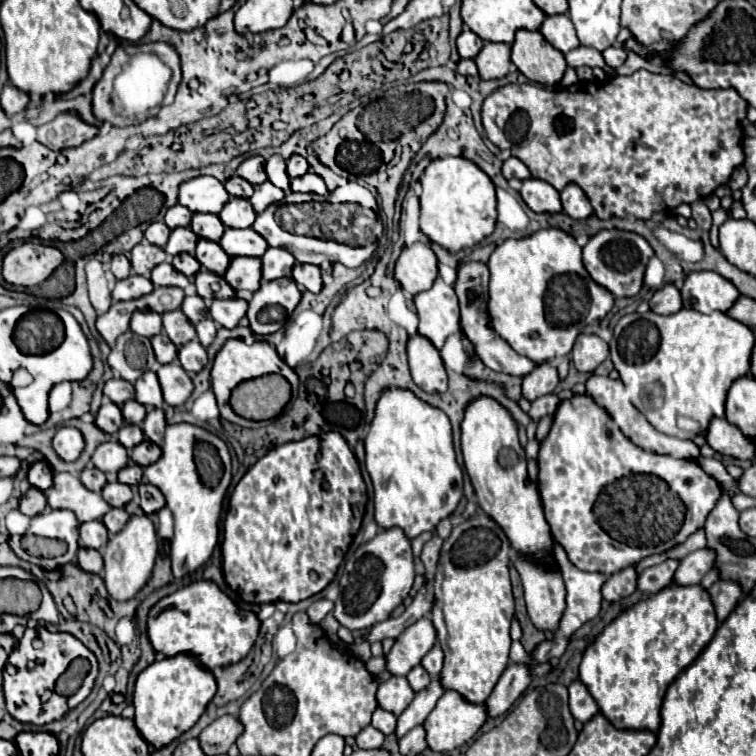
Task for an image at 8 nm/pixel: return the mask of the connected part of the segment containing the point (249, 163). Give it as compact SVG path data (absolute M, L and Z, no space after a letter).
M253 156L253 158L247 158L245 162L239 164L237 174L251 184L263 184L267 180L267 174L265 174L263 166L265 166L265 158L263 156Z

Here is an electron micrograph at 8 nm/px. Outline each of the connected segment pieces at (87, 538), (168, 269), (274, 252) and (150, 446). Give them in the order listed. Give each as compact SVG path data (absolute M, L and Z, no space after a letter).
M83 522L81 524L81 540L83 540L83 546L87 548L103 548L107 544L107 528L103 526L103 522Z
M161 262L159 266L153 268L153 272L151 272L151 282L153 282L155 286L177 286L177 288L187 288L189 278L183 276L183 274L179 274L179 272L171 266L171 262Z
M269 248L261 260L263 260L263 278L265 280L291 278L291 270L295 264L295 258L291 252L287 252L283 248Z
M143 440L139 446L131 450L131 460L143 468L157 462L159 456L161 456L161 448L151 440Z

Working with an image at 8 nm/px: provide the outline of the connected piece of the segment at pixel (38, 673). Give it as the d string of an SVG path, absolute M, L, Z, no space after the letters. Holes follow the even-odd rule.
M41 626L29 628L29 636L27 636L27 630L25 630L25 634L19 640L17 648L9 656L9 662L17 668L17 674L3 675L3 690L5 690L7 710L9 710L9 714L15 720L37 724L37 726L43 726L43 724L49 724L53 720L63 718L71 708L75 708L79 702L83 702L94 687L99 673L99 663L97 658L95 658L95 654L83 642L79 642L73 634L67 634L67 632L47 632ZM33 636L43 642L43 648L39 648L39 650L33 648ZM79 656L89 660L91 669L84 679L81 688L71 698L59 696L55 692L55 680L67 670L69 662L73 658L79 658Z

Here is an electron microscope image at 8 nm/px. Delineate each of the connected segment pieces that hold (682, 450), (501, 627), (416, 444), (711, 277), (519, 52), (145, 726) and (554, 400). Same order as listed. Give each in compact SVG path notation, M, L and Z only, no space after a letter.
M589 376L587 382L585 382L585 388L587 388L587 394L601 406L607 410L607 414L613 418L613 422L621 428L621 432L633 442L637 444L639 448L647 450L647 452L657 452L657 454L667 454L667 456L673 456L673 458L691 458L691 460L697 460L701 454L699 454L699 446L693 442L693 440L683 440L683 438L675 438L675 436L667 436L659 430L655 430L647 418L631 404L631 400L627 398L625 394L625 386L621 380L611 380L607 376Z
M479 514L477 518L469 518L453 528L451 536L443 542L441 558L435 572L433 584L435 602L431 608L431 622L437 632L437 642L445 652L445 662L439 680L443 682L445 690L459 692L471 704L483 704L487 700L499 676L509 664L509 648L511 648L509 624L513 618L509 550L511 544L503 534L503 530L487 514Z
M393 388L385 390L377 402L375 418L371 430L365 438L365 466L373 482L373 500L375 500L375 522L381 528L401 528L411 540L421 532L435 530L435 526L451 516L463 496L463 472L455 460L451 422L443 410L433 408L419 400L413 392Z
M691 272L681 288L683 308L709 312L727 312L739 298L739 290L715 272Z
M519 30L511 48L513 64L531 80L543 86L561 82L567 62L559 50L555 50L539 32Z
M177 654L173 658L153 662L137 676L135 682L135 726L151 746L163 748L171 740L187 732L199 720L199 716L205 712L207 704L215 696L215 690L217 684L213 674L207 668L203 668L193 656Z
M547 394L547 396L541 396L537 398L535 402L531 402L531 410L529 410L529 416L531 420L539 420L547 414L553 414L557 410L557 404L559 404L559 398L555 394Z

